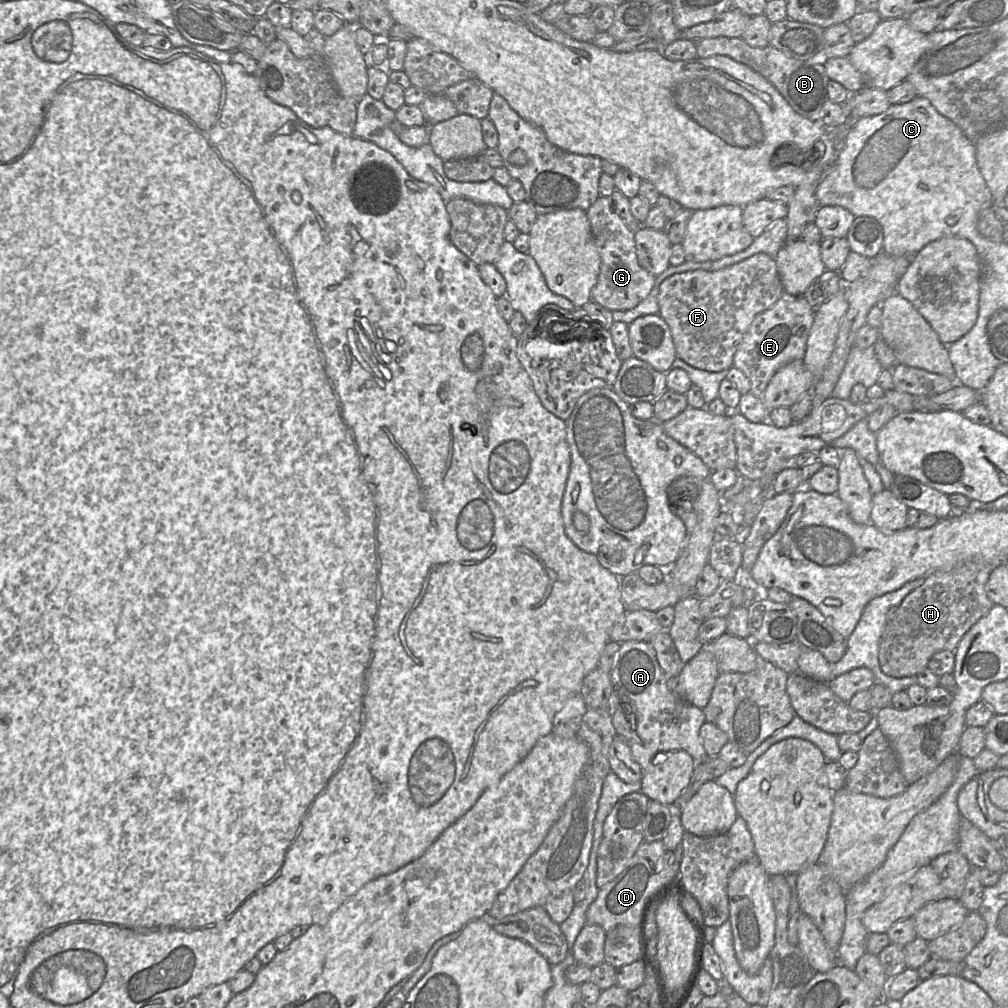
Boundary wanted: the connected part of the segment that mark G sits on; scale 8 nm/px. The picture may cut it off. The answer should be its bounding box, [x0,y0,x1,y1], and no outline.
[586,196,655,311]

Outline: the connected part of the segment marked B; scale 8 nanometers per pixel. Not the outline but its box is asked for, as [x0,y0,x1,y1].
[697,37,829,121]

